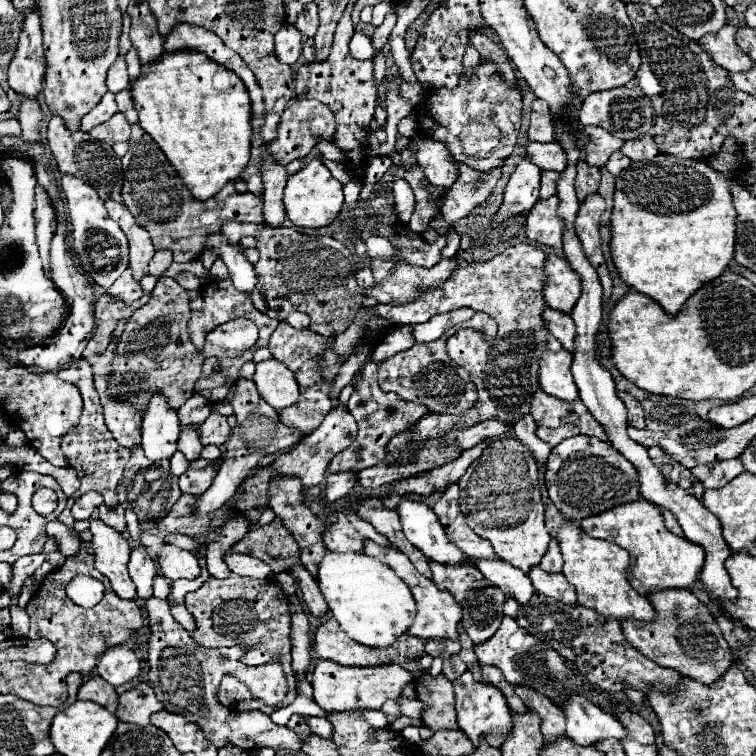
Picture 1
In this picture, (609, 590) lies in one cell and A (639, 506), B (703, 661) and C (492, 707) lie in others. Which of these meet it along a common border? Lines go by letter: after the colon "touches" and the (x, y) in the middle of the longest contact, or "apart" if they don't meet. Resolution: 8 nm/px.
A: touches (621, 548)
B: touches (644, 620)
C: apart

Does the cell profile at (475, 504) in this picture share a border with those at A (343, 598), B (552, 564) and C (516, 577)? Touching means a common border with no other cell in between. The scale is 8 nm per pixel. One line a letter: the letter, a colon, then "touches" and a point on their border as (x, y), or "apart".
A: apart
B: touches (545, 551)
C: touches (513, 565)

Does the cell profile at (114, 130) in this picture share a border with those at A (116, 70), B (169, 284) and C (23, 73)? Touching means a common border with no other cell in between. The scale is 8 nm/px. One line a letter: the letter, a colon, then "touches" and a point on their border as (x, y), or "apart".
A: apart
B: apart
C: apart

